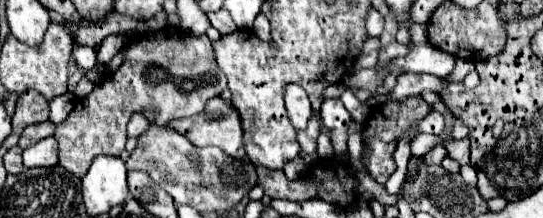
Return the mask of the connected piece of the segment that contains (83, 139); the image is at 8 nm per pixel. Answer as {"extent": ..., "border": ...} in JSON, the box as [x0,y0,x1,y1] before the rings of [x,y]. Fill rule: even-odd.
{"extent":[56,26,226,178],"border":[[[174,26],[150,32],[128,44],[120,68],[100,84],[100,90],[80,98],[70,116],[56,126],[60,166],[82,178],[98,154],[122,154],[126,124],[134,112],[142,112],[150,122],[166,126],[174,118],[200,114],[210,98],[222,94],[226,84],[208,36],[192,36]]]}

